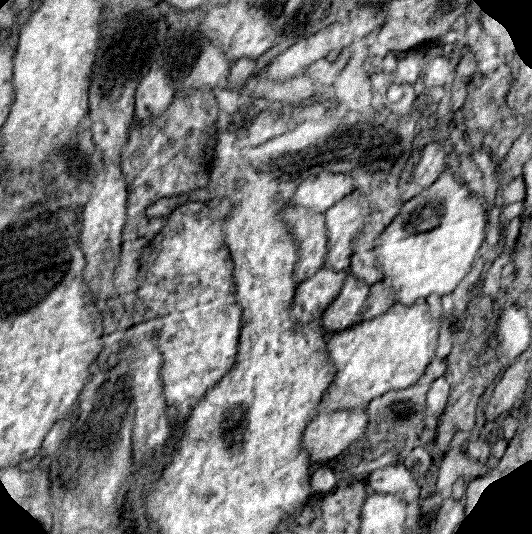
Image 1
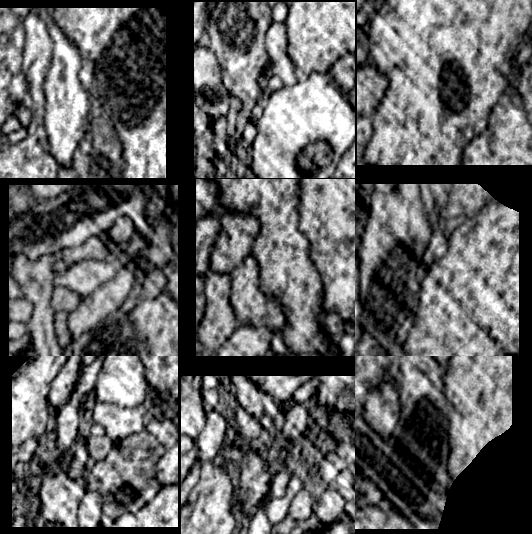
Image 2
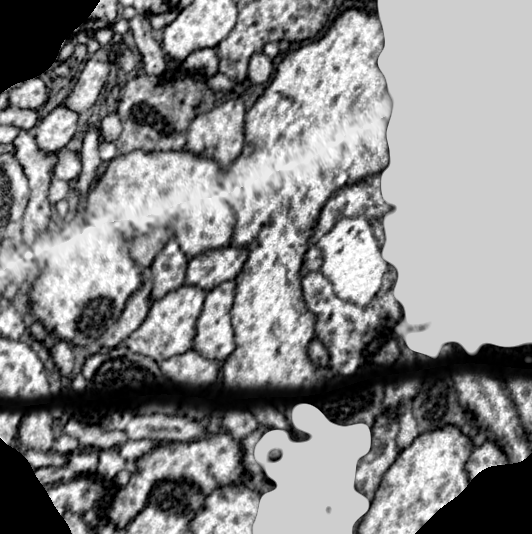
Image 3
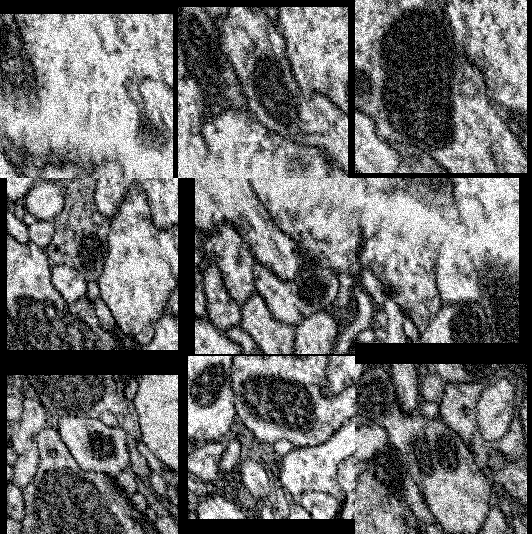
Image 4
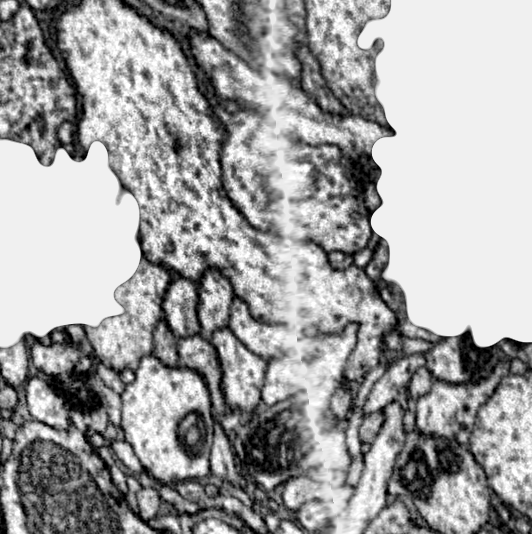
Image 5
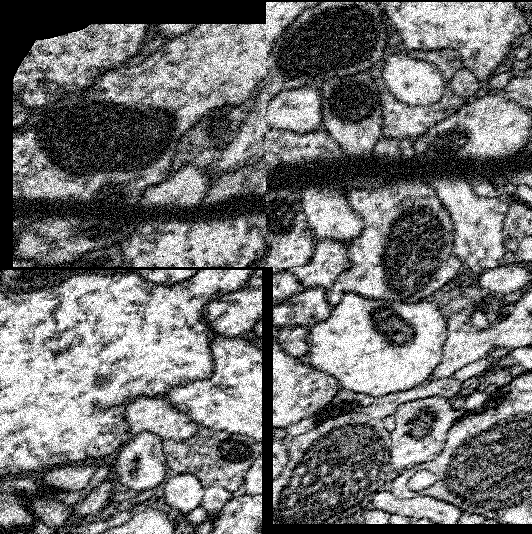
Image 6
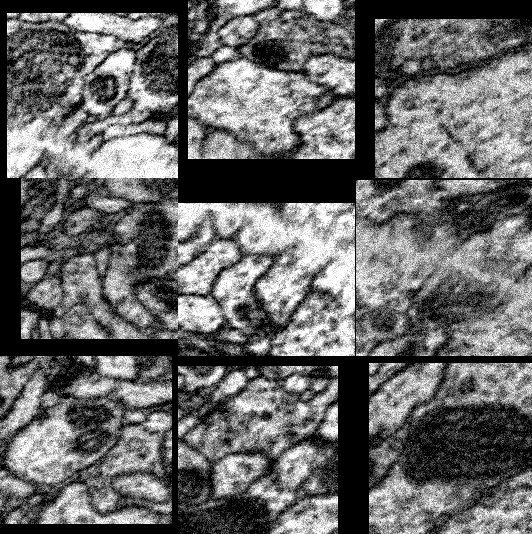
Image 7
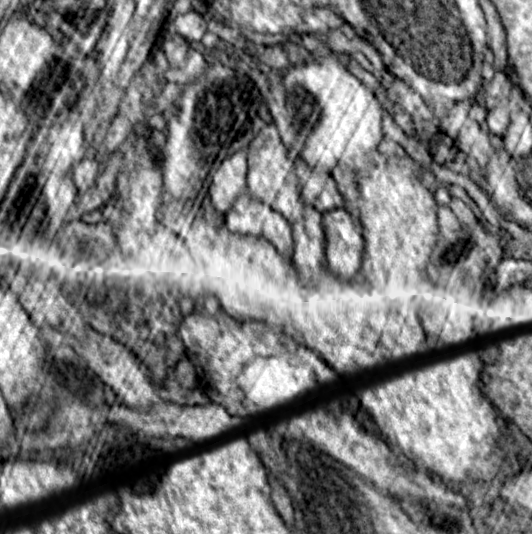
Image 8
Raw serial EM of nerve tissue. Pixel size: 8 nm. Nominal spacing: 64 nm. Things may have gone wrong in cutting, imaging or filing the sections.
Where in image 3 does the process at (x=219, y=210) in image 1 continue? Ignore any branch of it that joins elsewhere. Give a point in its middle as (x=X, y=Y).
(x=316, y=354)

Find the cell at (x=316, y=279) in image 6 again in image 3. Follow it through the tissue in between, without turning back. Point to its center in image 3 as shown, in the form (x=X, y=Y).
(x=174, y=332)

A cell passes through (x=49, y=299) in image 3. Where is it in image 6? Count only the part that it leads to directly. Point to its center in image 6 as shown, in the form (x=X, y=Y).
(x=375, y=349)

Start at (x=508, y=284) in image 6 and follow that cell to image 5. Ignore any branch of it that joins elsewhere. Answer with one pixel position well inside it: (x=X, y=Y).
(x=223, y=461)

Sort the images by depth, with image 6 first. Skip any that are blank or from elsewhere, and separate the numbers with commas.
6, 4, 7, 2, 1, 5, 8, 3

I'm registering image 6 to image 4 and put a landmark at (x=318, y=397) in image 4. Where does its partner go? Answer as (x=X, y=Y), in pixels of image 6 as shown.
(x=407, y=212)

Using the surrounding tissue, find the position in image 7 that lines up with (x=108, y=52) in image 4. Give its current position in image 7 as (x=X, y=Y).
(x=500, y=135)

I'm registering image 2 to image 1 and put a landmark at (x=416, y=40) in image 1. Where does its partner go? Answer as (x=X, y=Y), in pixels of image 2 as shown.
(x=331, y=533)

